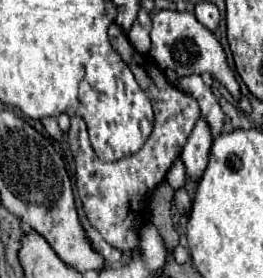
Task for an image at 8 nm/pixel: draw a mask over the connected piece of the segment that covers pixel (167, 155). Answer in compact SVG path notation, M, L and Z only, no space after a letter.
M112 25L108 29L108 35L110 35L112 47L128 65L140 89L152 101L154 129L138 153L128 155L114 163L104 163L98 159L98 155L94 153L90 145L88 129L82 117L72 117L68 139L70 139L70 147L76 159L76 185L78 185L78 193L82 197L88 221L92 223L92 227L100 231L100 235L112 247L122 249L122 251L136 251L138 249L138 225L150 219L150 213L146 207L146 193L150 193L166 177L166 171L172 167L174 159L180 155L194 123L200 117L200 107L194 97L186 95L184 91L176 89L172 83L168 83L166 75L154 63L154 59L138 53L130 45L126 33L118 25Z

